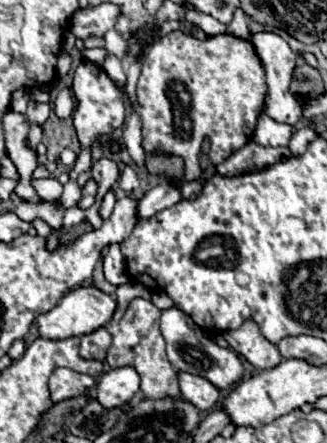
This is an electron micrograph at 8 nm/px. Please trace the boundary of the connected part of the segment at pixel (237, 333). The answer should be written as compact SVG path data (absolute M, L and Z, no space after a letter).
M245 320L237 330L227 330L221 336L237 354L245 356L259 370L275 368L281 362L277 346L261 334L261 328L255 320Z

